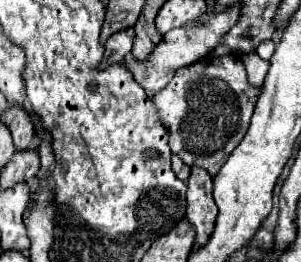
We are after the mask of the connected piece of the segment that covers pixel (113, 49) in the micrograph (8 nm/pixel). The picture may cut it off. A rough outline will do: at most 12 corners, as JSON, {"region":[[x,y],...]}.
{"region":[[123,29],[105,43],[99,69],[131,53],[135,31]]}

